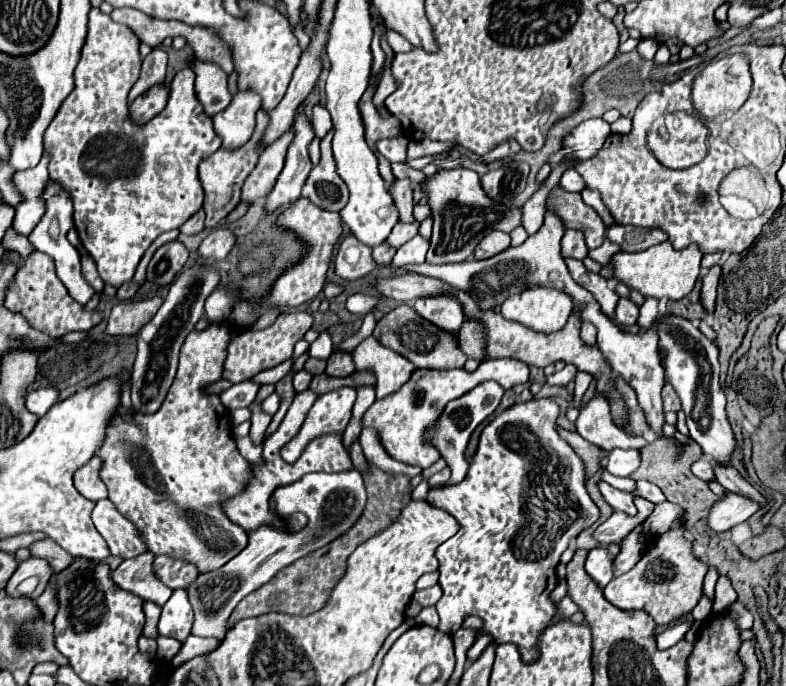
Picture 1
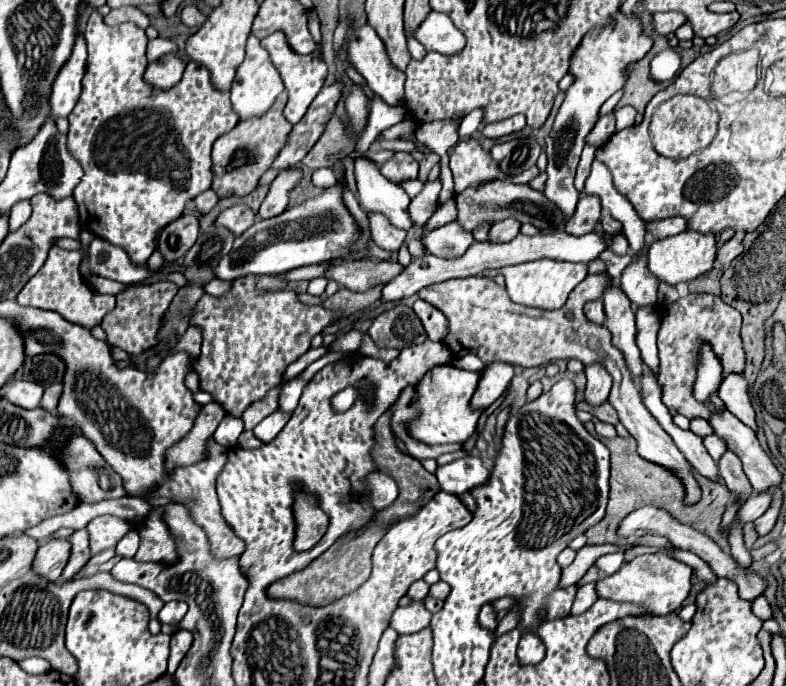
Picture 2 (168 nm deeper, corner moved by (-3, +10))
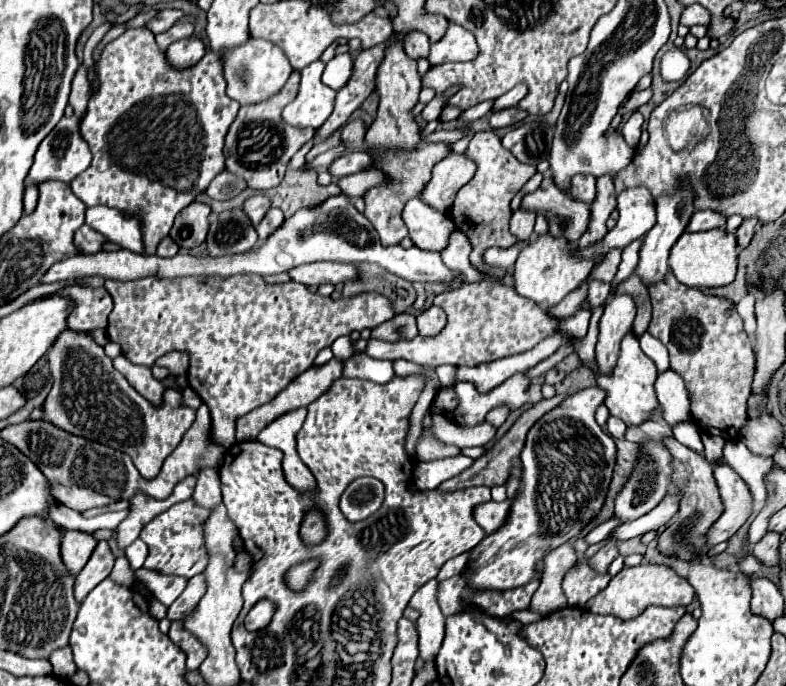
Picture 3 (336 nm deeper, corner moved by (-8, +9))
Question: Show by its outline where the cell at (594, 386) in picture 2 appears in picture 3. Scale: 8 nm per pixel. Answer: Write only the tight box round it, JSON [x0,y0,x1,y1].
[597,295,635,373]

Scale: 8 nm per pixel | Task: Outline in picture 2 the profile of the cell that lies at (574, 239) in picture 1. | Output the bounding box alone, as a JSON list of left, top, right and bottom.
[564,194,600,236]

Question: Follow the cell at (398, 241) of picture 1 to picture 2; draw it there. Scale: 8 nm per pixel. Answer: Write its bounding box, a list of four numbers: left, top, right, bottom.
[408,180,442,228]

